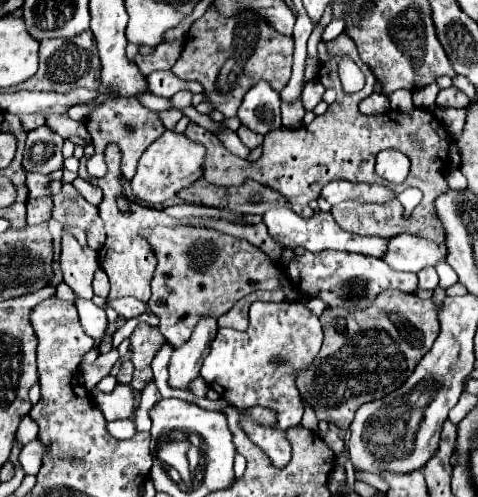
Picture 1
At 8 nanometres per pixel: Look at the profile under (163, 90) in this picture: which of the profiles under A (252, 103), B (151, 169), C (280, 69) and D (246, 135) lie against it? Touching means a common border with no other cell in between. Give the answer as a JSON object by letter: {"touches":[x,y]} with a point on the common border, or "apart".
{"A":"apart","B":"apart","C":{"touches":[177,76]},"D":"apart"}

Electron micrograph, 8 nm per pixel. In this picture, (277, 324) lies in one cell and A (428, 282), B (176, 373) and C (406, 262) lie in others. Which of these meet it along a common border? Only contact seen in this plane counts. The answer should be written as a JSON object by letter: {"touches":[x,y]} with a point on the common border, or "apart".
{"A":"apart","B":{"touches":[208,353]},"C":"apart"}

